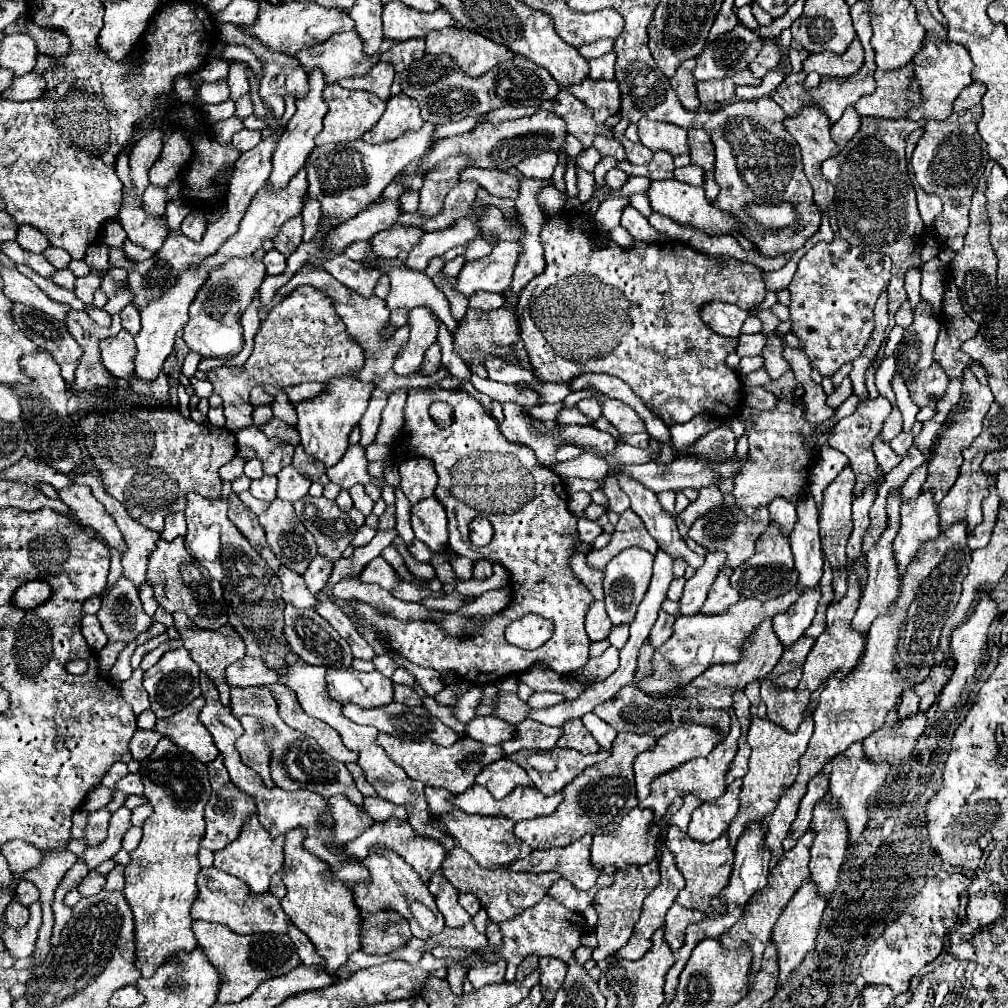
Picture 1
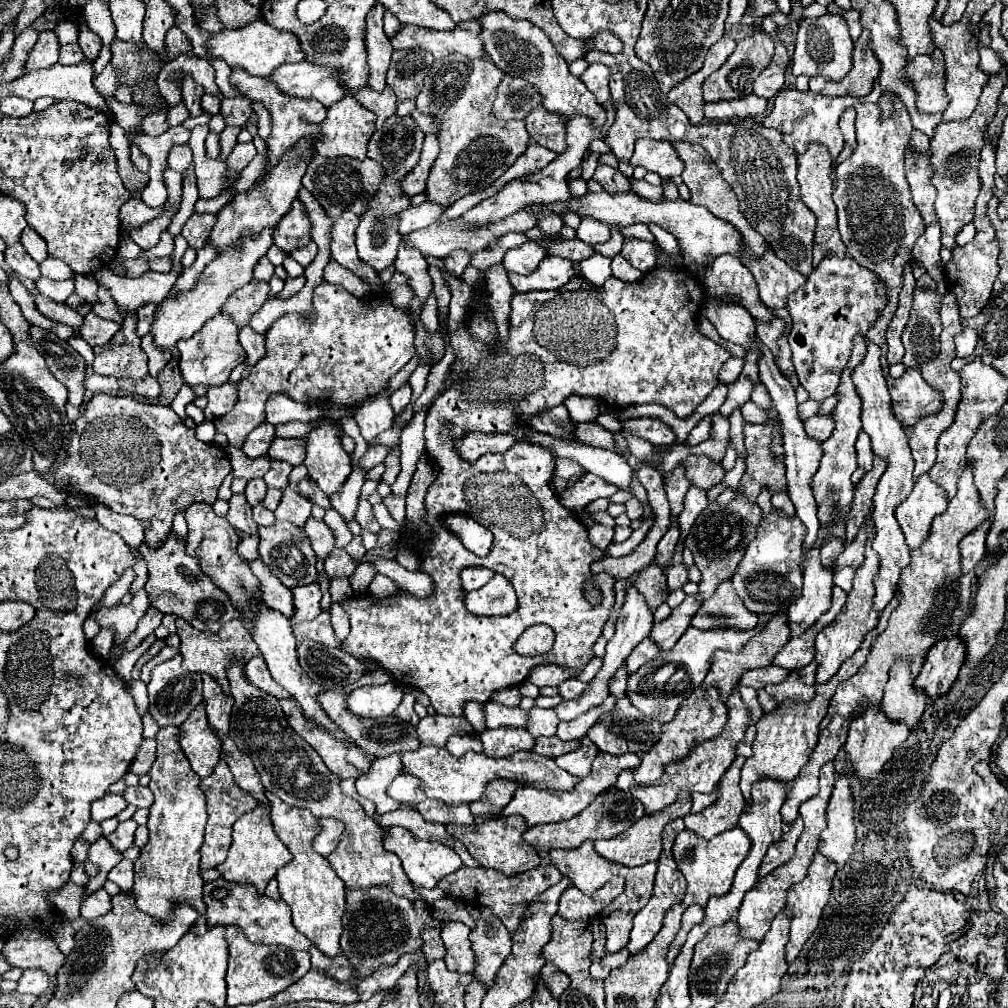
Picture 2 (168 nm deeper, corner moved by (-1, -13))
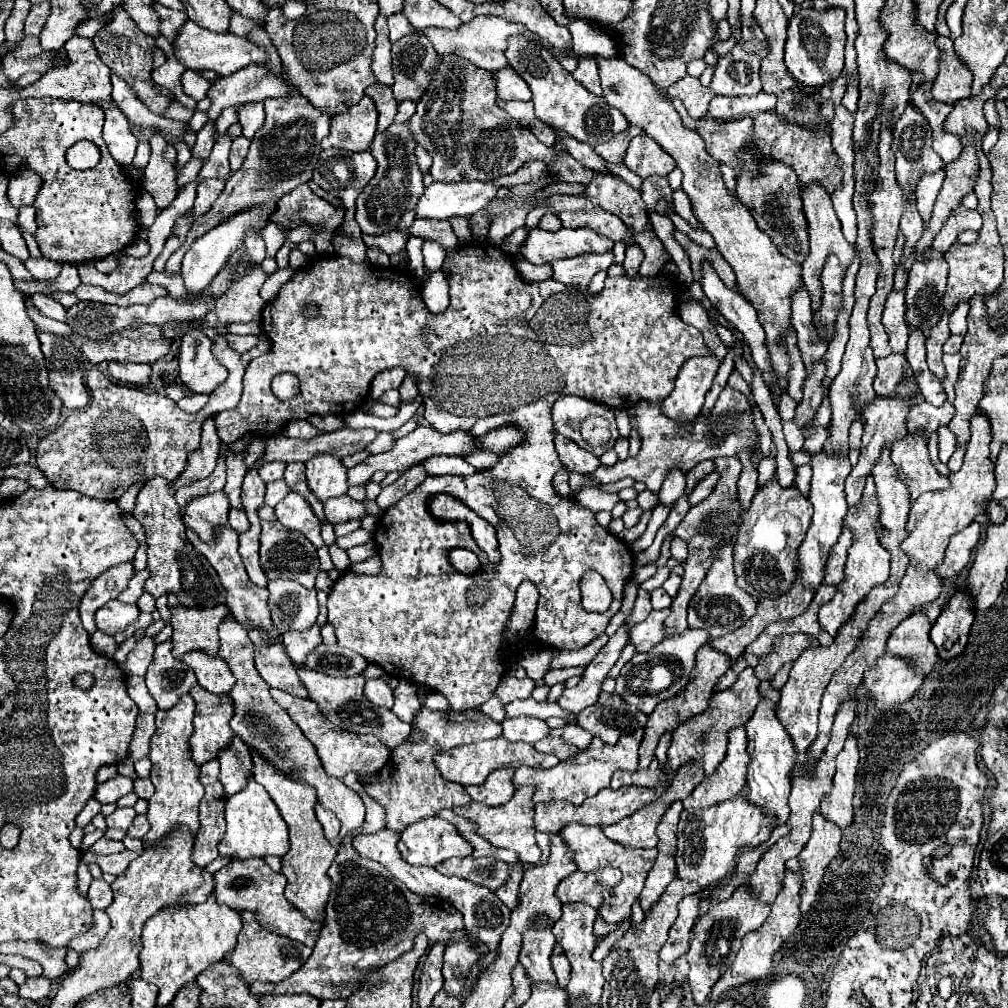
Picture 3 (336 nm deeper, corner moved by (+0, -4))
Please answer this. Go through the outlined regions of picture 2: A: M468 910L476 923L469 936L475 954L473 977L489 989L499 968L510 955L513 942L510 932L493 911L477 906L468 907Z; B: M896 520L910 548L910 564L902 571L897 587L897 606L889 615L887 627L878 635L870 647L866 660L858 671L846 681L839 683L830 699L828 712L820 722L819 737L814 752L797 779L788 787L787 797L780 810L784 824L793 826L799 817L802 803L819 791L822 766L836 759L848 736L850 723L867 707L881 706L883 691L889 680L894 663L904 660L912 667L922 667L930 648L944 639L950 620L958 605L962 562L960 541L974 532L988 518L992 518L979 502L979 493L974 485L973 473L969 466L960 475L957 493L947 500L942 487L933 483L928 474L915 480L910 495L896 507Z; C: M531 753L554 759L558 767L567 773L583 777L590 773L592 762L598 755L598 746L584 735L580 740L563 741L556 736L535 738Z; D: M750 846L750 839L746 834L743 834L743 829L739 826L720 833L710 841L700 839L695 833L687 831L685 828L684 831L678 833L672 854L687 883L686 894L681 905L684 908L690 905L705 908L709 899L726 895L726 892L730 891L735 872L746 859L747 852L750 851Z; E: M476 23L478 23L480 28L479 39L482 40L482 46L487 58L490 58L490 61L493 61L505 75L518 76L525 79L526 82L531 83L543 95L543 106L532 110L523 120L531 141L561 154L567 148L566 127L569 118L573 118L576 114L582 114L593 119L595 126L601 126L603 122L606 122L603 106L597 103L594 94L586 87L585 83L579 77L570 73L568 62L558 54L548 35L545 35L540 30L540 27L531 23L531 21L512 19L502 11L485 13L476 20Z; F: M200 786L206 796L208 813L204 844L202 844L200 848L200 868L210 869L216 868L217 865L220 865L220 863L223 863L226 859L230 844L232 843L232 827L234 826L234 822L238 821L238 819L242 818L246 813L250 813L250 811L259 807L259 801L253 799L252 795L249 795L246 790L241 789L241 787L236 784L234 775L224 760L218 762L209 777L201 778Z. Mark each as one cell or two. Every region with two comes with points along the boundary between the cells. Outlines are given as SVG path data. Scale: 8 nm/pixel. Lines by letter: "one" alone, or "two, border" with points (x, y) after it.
A: one
B: two, border (949, 500), (945, 509), (931, 523), (925, 540), (920, 546), (910, 550)
C: two, border (580, 740), (574, 750), (561, 754), (555, 760)
D: one
E: two, border (543, 105), (550, 111), (560, 112), (568, 118)
F: one

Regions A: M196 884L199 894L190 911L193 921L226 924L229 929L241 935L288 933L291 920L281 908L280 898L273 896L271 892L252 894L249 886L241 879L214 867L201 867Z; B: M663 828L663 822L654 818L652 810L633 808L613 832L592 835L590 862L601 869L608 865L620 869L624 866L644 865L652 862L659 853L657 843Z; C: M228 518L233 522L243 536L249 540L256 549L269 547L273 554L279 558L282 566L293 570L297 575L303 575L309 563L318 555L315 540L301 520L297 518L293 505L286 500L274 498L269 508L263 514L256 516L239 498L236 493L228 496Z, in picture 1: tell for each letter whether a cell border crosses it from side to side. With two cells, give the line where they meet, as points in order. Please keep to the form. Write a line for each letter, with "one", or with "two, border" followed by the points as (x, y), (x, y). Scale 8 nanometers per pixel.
A: one
B: one
C: two, border (257, 516), (263, 531), (268, 546)

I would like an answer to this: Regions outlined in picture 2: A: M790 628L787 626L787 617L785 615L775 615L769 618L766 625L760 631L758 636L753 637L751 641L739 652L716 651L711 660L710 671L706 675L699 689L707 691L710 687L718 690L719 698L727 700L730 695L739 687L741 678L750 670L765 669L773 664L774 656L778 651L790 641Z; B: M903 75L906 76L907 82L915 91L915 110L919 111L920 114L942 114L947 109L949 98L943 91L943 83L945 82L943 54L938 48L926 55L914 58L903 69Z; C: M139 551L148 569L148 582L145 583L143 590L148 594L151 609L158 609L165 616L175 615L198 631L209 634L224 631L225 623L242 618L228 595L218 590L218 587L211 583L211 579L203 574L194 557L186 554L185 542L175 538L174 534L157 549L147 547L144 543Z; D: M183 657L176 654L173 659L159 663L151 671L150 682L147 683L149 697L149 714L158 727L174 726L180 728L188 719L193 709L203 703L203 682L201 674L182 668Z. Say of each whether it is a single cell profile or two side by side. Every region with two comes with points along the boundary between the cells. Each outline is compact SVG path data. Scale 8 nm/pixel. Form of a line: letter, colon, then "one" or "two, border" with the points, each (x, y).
A: one
B: one
C: one
D: one

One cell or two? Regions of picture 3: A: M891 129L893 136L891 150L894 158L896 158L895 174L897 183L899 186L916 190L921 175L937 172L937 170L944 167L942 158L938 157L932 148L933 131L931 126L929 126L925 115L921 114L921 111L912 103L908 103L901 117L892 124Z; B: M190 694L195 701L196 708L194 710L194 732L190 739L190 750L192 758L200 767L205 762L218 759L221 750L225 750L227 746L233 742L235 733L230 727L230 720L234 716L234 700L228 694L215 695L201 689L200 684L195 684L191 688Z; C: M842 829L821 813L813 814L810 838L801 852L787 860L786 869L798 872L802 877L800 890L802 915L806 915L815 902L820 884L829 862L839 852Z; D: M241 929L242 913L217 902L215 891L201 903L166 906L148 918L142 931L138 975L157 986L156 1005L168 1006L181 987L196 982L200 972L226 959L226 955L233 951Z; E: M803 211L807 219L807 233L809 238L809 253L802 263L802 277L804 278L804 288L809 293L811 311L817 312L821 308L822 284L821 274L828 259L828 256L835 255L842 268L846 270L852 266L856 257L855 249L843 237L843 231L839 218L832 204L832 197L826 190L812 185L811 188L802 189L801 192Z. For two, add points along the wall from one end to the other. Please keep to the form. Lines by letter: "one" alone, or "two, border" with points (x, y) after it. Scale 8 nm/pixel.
A: one
B: one
C: one
D: one
E: one

